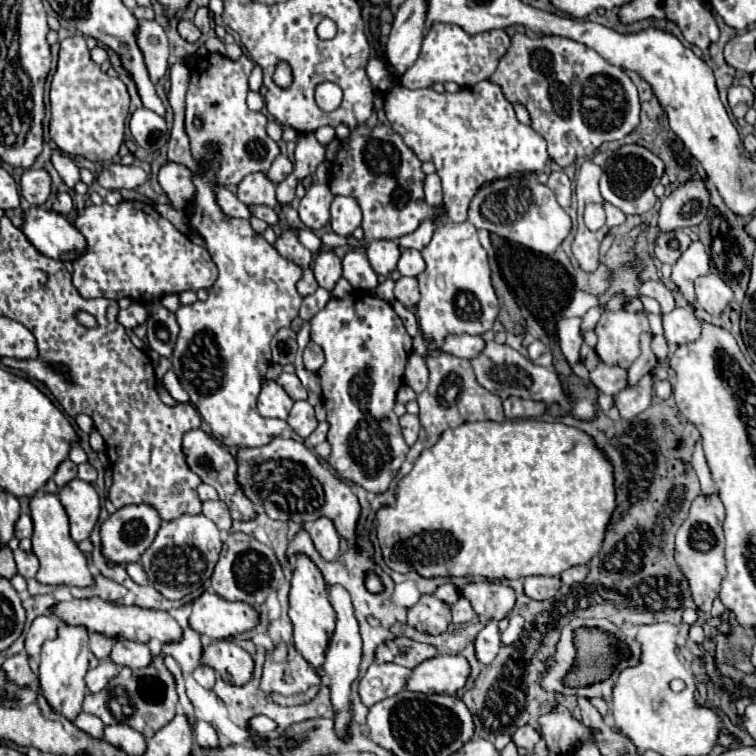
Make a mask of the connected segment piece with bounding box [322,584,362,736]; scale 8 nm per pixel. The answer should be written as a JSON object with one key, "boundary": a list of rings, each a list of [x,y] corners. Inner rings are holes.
{"boundary":[[[340,584],[328,586],[328,598],[330,598],[330,604],[334,606],[334,610],[338,614],[338,622],[336,622],[336,630],[330,638],[326,662],[324,662],[322,668],[324,668],[326,676],[330,678],[332,704],[338,710],[338,714],[336,714],[336,732],[342,736],[342,732],[344,732],[348,720],[350,720],[350,684],[358,676],[358,664],[360,664],[360,656],[362,656],[362,638],[360,638],[360,632],[358,632],[358,620],[354,616],[354,608],[352,608],[348,590]]]}

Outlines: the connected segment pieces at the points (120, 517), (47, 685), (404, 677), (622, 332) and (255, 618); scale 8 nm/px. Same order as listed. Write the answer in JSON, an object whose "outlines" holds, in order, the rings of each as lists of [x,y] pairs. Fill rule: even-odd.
{"outlines":[[[[130,504],[120,508],[116,514],[112,514],[100,530],[102,536],[102,552],[108,558],[110,564],[128,564],[128,562],[138,562],[140,554],[152,544],[158,528],[162,524],[160,514],[148,506],[148,504]]],[[[60,624],[58,638],[44,642],[40,652],[38,678],[40,678],[42,696],[46,698],[46,702],[52,706],[56,714],[62,714],[70,722],[74,722],[76,716],[80,714],[82,700],[88,692],[84,682],[84,676],[88,672],[88,652],[90,652],[88,632],[84,630],[84,626],[66,626],[66,624]]],[[[374,662],[368,672],[360,680],[360,698],[370,708],[376,702],[396,696],[406,688],[406,682],[410,678],[412,670],[392,664],[392,662]]],[[[616,296],[608,302],[608,310],[602,312],[596,326],[596,352],[598,356],[616,366],[630,368],[640,354],[640,334],[648,330],[648,318],[644,314],[632,314],[624,310],[628,298]]],[[[202,594],[192,604],[190,626],[212,638],[234,638],[250,632],[260,622],[258,608],[246,602],[230,602],[218,594]]]]}

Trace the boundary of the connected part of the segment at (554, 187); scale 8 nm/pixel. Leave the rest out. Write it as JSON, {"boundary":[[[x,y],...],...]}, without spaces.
{"boundary":[[[554,170],[554,172],[550,172],[548,188],[556,194],[556,200],[560,202],[560,206],[562,206],[564,210],[568,210],[568,208],[570,208],[570,198],[572,198],[570,178],[568,178],[562,170]]]}

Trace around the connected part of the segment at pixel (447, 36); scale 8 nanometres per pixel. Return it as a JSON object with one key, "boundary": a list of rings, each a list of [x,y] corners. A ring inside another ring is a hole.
{"boundary":[[[432,26],[424,38],[422,50],[414,66],[410,66],[398,80],[404,88],[428,88],[436,82],[456,82],[460,86],[474,86],[486,80],[510,46],[510,36],[504,30],[482,32],[468,36],[460,26]]]}

